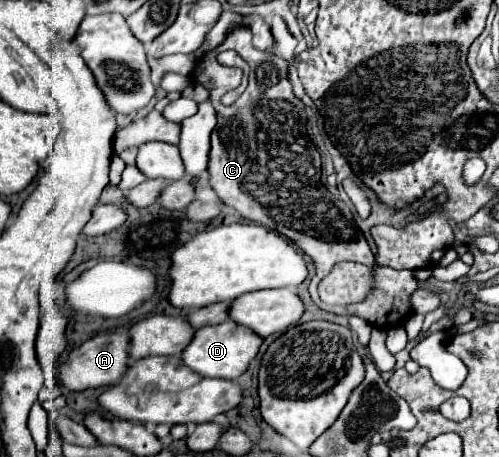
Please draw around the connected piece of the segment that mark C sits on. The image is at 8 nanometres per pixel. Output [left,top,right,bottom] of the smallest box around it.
[194,26,374,308]

